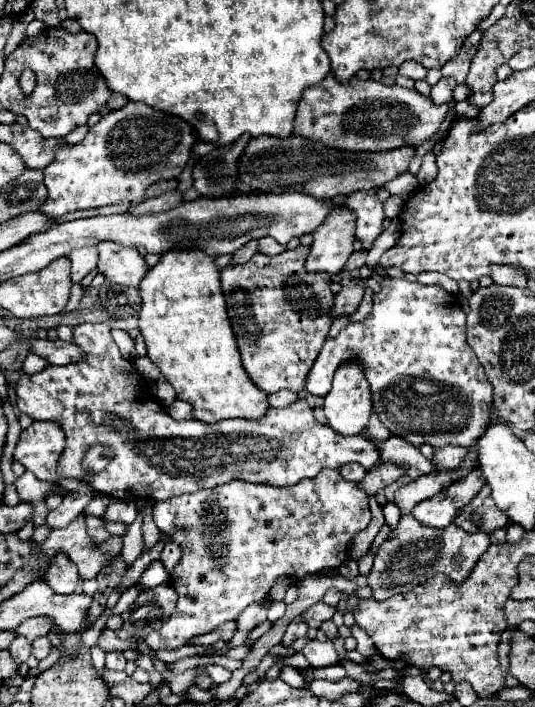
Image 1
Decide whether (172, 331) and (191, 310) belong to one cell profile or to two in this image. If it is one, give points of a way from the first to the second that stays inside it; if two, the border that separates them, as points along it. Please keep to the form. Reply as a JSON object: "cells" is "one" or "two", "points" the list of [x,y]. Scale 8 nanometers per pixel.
{"cells":"one","points":[[182,320]]}

